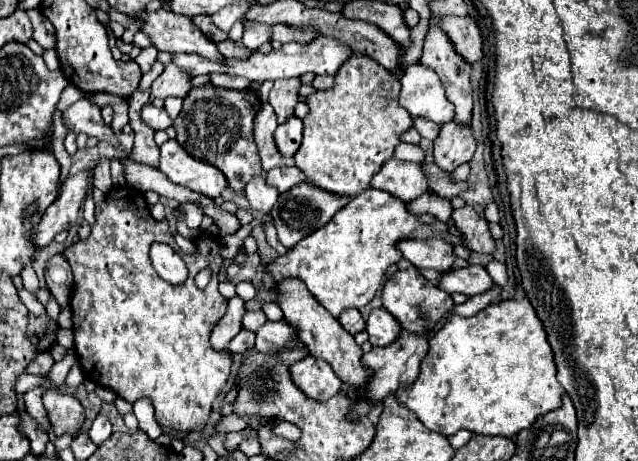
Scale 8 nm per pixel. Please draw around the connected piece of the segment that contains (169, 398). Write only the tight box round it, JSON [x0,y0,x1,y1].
[63,187,233,433]

